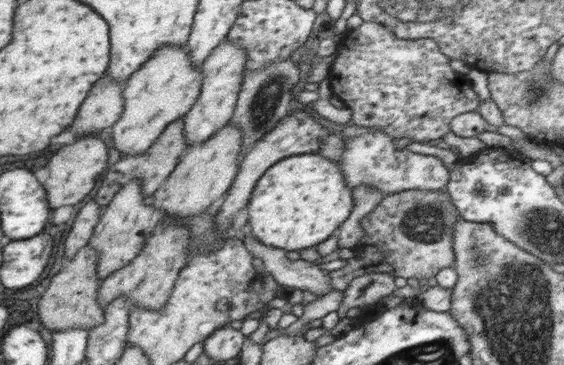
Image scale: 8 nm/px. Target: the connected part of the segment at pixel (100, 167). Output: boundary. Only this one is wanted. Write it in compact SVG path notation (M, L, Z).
M87 136L77 144L59 150L49 164L51 178L47 180L47 192L51 198L51 206L61 208L61 206L79 204L85 196L91 194L91 190L95 190L97 180L105 172L107 164L109 164L109 146L103 138L97 136Z

